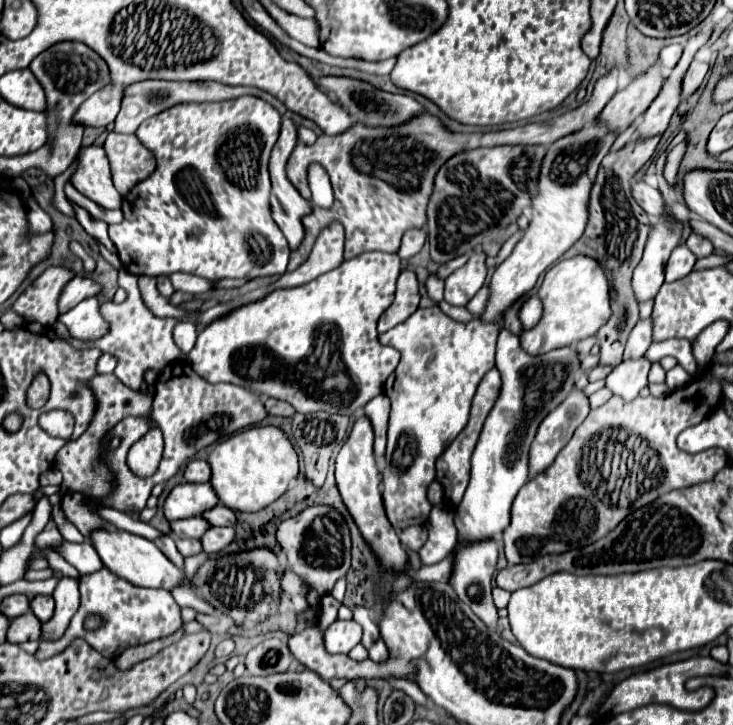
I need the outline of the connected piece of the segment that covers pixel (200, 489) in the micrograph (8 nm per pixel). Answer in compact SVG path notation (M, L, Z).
M210 482L183 483L172 488L164 502L164 516L168 522L182 520L190 516L200 516L204 510L210 510L218 504L216 492Z

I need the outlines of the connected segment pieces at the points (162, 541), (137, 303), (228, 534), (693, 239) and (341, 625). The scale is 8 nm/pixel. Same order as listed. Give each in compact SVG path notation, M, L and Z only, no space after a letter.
M164 534L164 536L156 538L154 544L156 544L168 558L172 558L172 562L174 562L178 568L184 568L184 558L182 558L182 554L178 552L178 548L176 548L176 544L174 544L174 538L172 538L170 534Z
M120 270L120 276L118 276L118 282L120 286L128 292L128 298L122 302L122 304L116 304L116 302L106 302L100 306L100 312L104 316L104 320L108 320L110 324L110 332L106 336L102 336L100 340L88 344L88 342L82 342L82 340L72 340L72 336L68 334L66 326L62 322L56 322L54 324L54 330L60 338L68 340L72 346L76 348L100 348L102 352L110 352L112 356L118 358L118 366L114 370L114 374L132 390L140 390L142 384L144 384L144 374L148 370L154 370L156 374L162 374L164 368L174 362L174 360L180 360L184 358L182 350L176 346L174 340L170 338L170 328L176 326L176 320L174 318L156 318L142 302L140 298L140 292L138 292L138 282L136 282L136 276L134 274L128 274L128 270Z
M210 528L202 538L202 548L206 554L220 552L234 540L234 528Z
M692 234L688 240L686 240L686 246L698 256L698 258L704 258L704 256L710 256L714 252L714 246L712 242L708 242L708 238L704 236L698 236L698 234Z
M336 620L324 634L324 644L330 654L348 654L362 638L362 628L354 620Z

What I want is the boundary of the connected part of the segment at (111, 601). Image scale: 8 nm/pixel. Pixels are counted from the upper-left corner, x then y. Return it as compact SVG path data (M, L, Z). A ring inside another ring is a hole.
M108 568L80 576L80 598L82 598L80 608L74 614L66 634L56 642L40 640L40 650L36 652L38 658L44 660L44 658L50 658L52 654L58 654L60 650L66 650L72 638L86 640L94 650L100 650L100 654L104 654L106 658L116 658L128 646L140 646L158 638L166 638L182 628L180 606L174 602L168 590L134 586L128 580L112 574ZM88 614L100 614L104 618L104 626L94 632L86 630L84 618Z

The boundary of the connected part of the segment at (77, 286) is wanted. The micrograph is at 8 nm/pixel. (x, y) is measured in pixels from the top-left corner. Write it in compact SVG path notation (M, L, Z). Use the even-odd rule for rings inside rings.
M74 276L62 290L60 294L60 300L58 300L58 310L60 314L68 312L72 306L76 306L78 302L86 300L86 298L92 298L92 296L98 296L98 292L102 290L102 286L86 276Z

